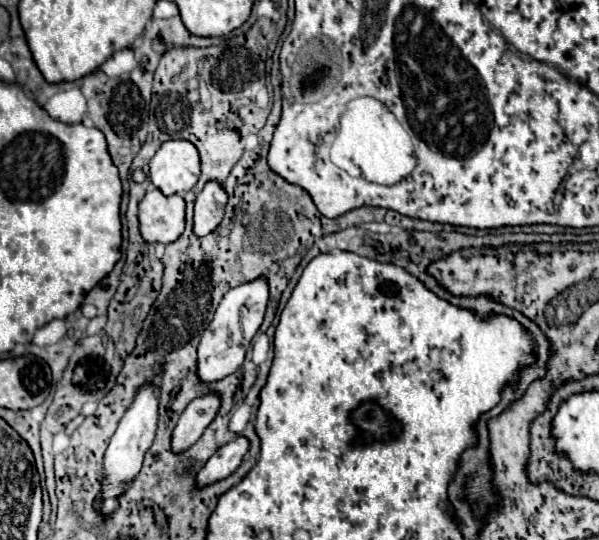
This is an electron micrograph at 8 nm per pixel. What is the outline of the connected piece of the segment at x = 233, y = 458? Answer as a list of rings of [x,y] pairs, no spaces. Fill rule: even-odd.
[[[238,436],[236,440],[224,444],[196,474],[196,488],[206,488],[218,480],[228,478],[242,462],[242,456],[248,452],[250,444],[246,438]]]

